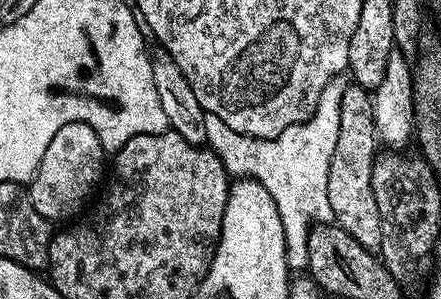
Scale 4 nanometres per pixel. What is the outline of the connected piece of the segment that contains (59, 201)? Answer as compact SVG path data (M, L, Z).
M84 123L61 125L61 129L57 129L57 134L53 136L53 141L49 141L49 149L45 149L45 157L41 157L41 165L37 165L37 173L31 178L29 184L33 209L37 209L37 213L41 213L41 217L52 221L58 221L58 219L74 220L88 206L87 198L90 197L91 190L95 186L98 188L104 178L105 159L103 163L103 158L105 158L103 146L92 127Z

